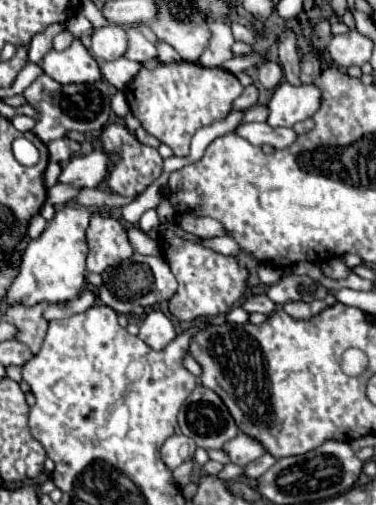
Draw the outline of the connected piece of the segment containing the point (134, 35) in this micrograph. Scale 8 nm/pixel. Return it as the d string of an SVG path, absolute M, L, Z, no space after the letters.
M127 28L127 38L129 38L129 46L127 46L127 52L125 56L129 60L135 60L135 62L141 62L145 64L147 60L153 60L157 58L157 48L153 42L149 42L137 28Z

